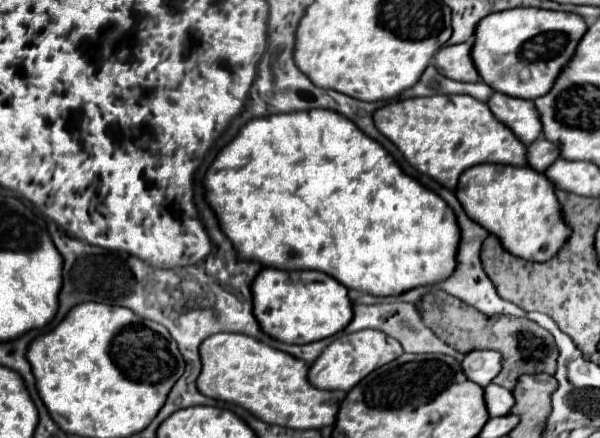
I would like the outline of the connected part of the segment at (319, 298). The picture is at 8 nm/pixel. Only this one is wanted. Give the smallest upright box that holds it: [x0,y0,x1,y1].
[253,268,353,344]

